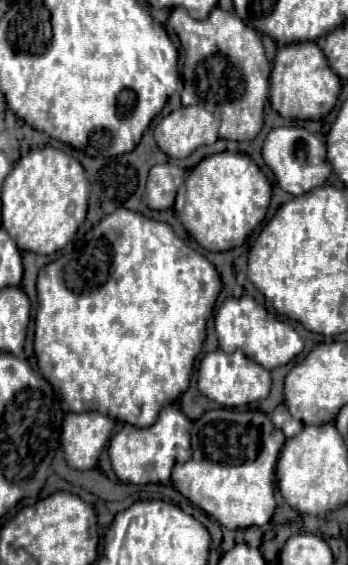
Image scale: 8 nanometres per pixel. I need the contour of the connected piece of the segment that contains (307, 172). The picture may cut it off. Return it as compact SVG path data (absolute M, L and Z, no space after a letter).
M303 127L271 129L269 135L265 137L261 155L267 167L275 173L279 187L291 195L305 195L311 189L321 187L331 175L331 165L327 163L327 157L325 157L325 143Z

